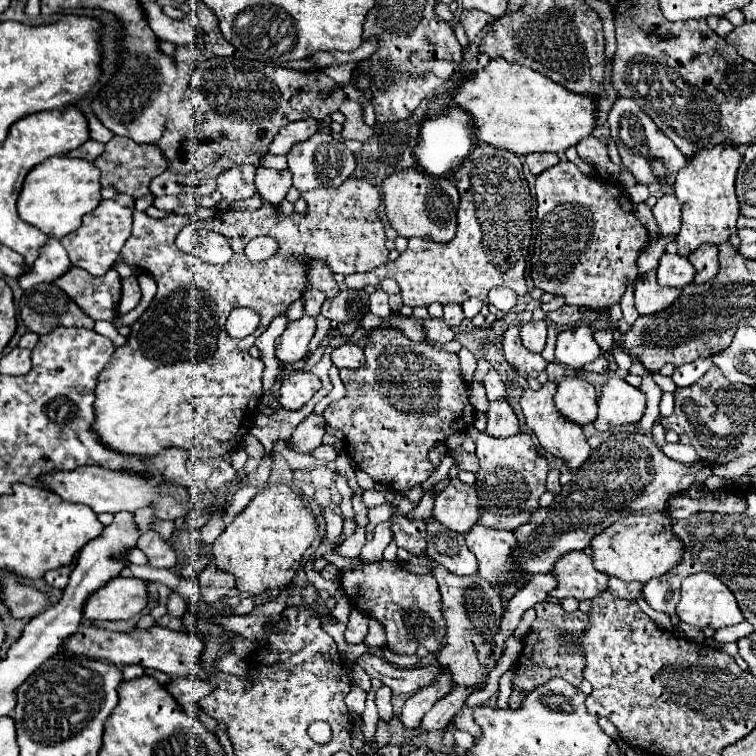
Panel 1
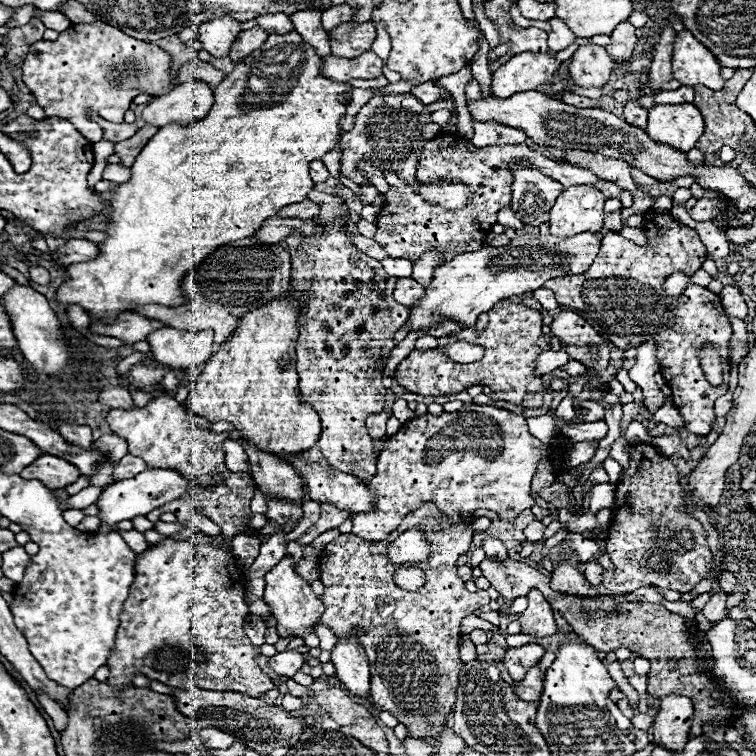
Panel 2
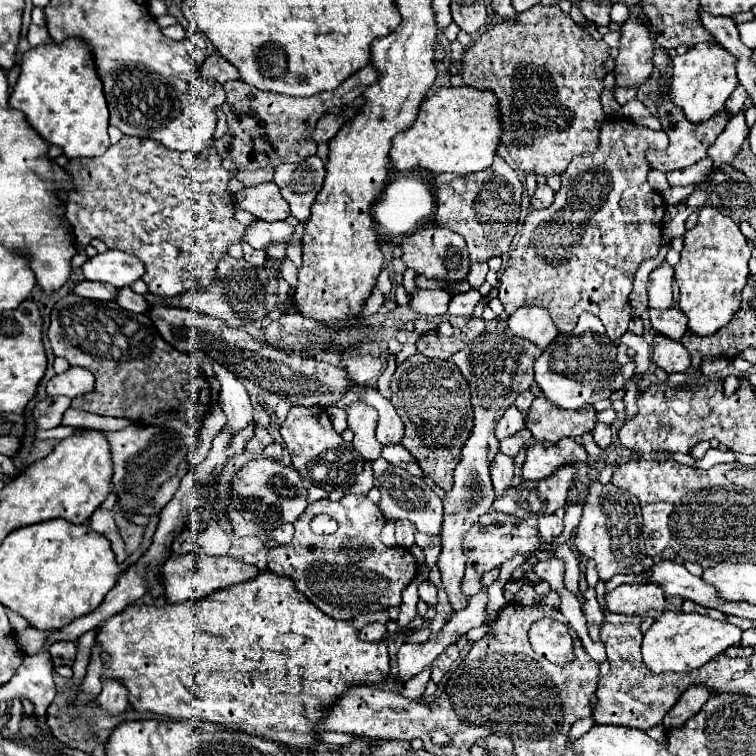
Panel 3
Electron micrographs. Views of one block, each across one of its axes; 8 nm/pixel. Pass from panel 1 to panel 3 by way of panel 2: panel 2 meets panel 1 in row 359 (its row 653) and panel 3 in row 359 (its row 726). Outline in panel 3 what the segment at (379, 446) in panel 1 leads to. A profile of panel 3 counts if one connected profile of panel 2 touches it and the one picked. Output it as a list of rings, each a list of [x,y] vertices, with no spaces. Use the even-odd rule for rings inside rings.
[[[414,354],[394,372],[390,402],[406,426],[402,444],[410,450],[410,454],[414,454],[424,474],[448,492],[454,484],[452,476],[460,462],[460,450],[474,426],[474,408],[470,404],[468,382],[454,362]]]

